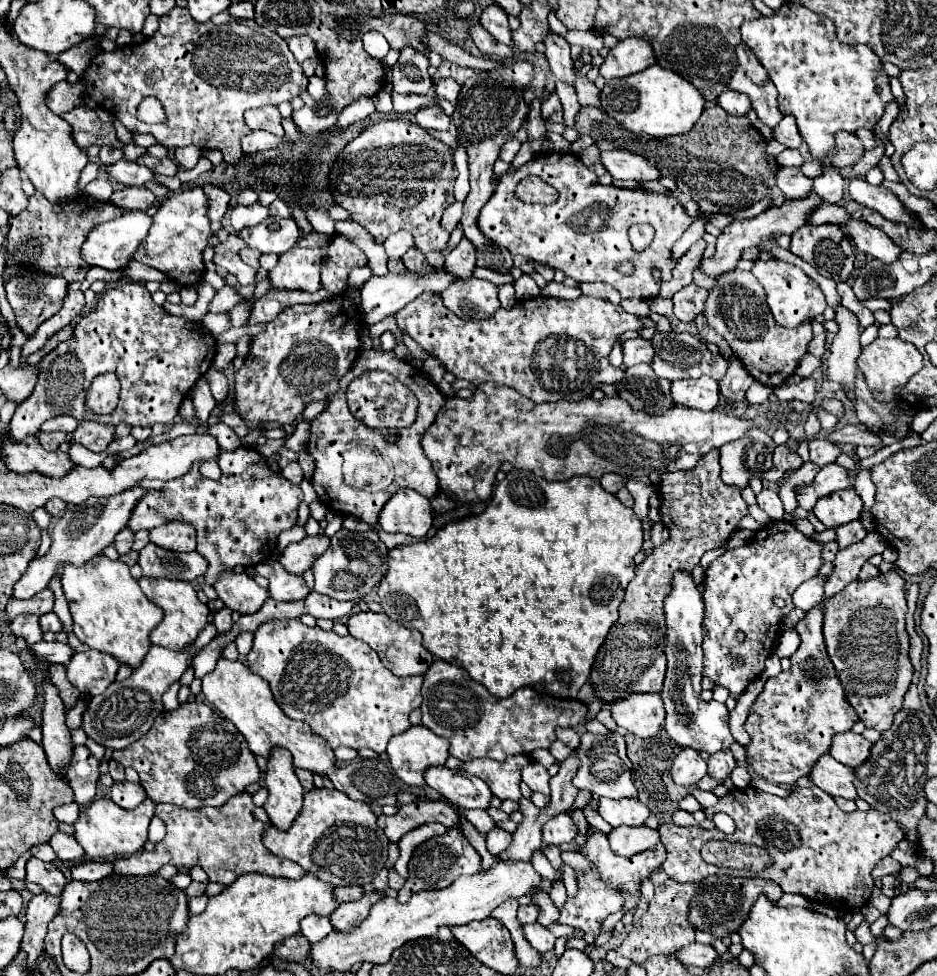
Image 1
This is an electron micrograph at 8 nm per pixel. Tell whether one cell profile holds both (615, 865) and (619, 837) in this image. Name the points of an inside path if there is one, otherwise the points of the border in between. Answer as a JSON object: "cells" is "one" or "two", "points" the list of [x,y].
{"cells":"two","points":[[607,836],[612,851],[616,855],[624,857],[633,857],[634,855],[647,852],[648,849],[656,848],[656,845],[659,845],[661,842]]}

